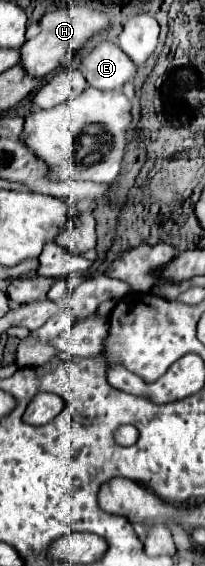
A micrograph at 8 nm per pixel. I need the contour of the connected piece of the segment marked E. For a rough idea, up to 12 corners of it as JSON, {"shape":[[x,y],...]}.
{"shape":[[111,41],[83,57],[85,79],[101,91],[121,91],[137,65]]}

